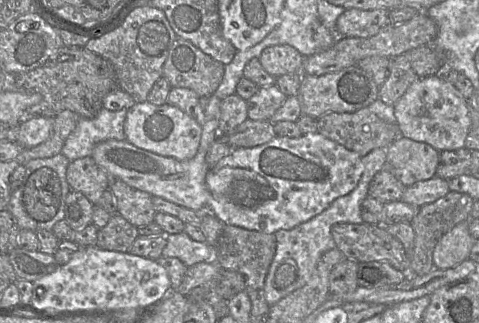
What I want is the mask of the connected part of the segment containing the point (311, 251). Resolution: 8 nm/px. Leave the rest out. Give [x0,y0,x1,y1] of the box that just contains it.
[264,148,386,306]

